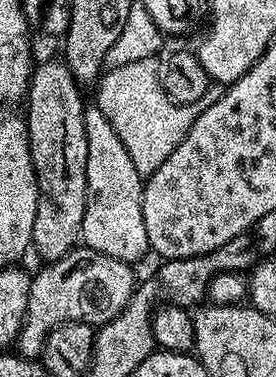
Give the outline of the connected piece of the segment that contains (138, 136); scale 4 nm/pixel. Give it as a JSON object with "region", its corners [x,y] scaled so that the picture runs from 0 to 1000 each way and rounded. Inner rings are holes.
{"region":[[[529,151],[514,162],[402,178],[348,223],[348,236],[355,233],[348,281],[370,294],[377,313],[391,313],[391,324],[406,324],[406,345],[420,345],[420,355],[435,355],[435,377],[449,377],[449,398],[464,398],[464,419],[478,419],[478,440],[493,440],[493,451],[518,472],[580,451],[580,430],[594,430],[594,419],[609,419],[609,408],[623,408],[623,398],[638,398],[638,387],[652,387],[652,377],[681,355],[696,324],[710,324],[710,313],[725,313],[725,302],[739,302],[739,292],[754,292],[754,281],[768,281],[768,271],[797,271],[797,260],[822,236],[822,225],[775,218],[764,220],[754,239],[739,239],[739,260],[725,260],[710,273],[641,276],[623,271],[623,260],[609,260],[609,249],[580,231],[576,191],[576,162],[562,151]]]}

